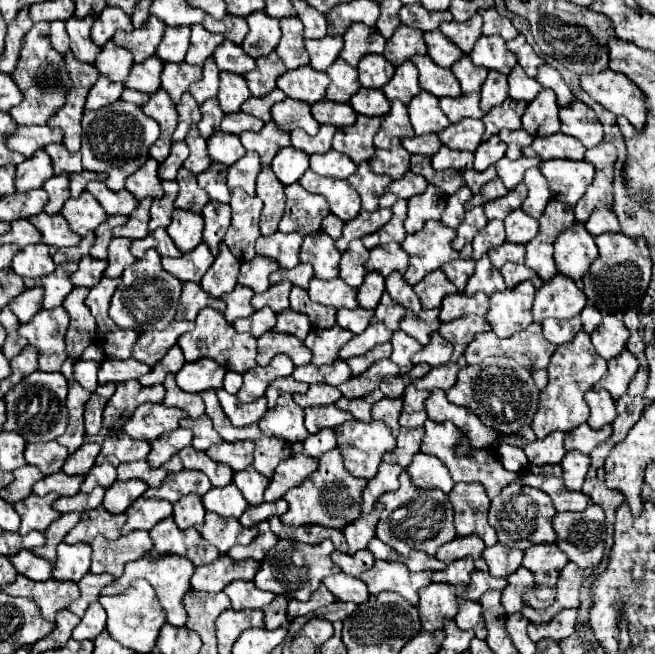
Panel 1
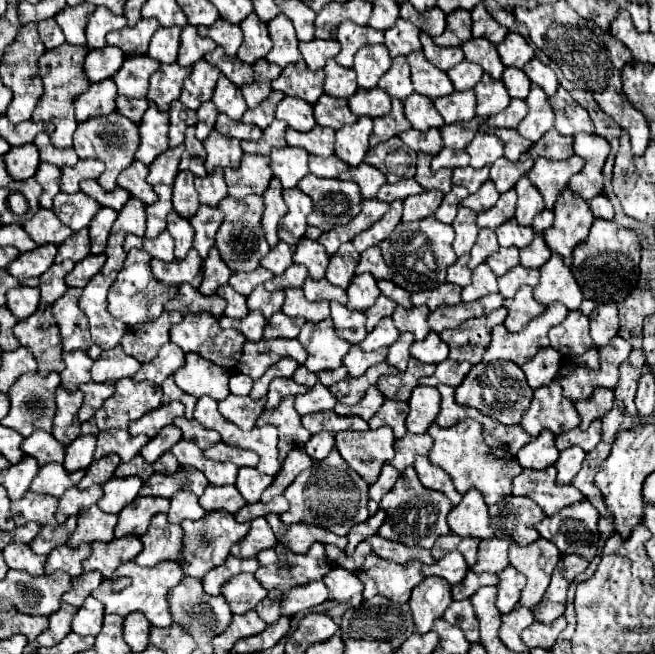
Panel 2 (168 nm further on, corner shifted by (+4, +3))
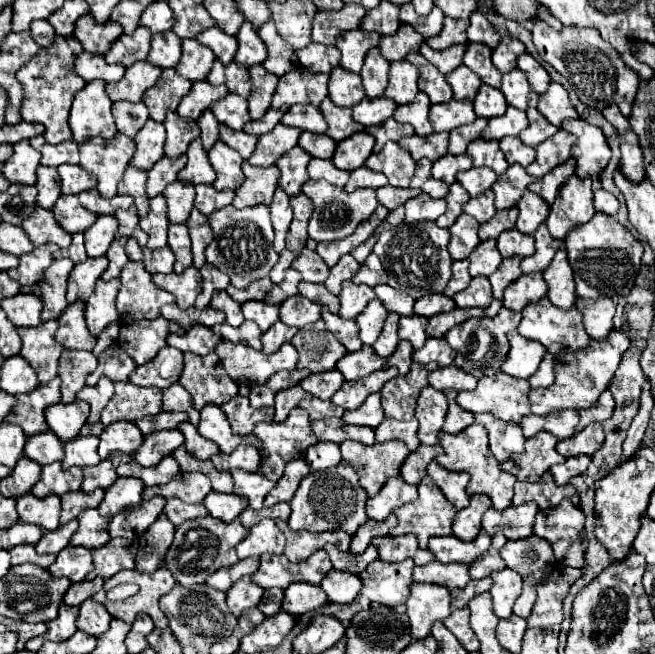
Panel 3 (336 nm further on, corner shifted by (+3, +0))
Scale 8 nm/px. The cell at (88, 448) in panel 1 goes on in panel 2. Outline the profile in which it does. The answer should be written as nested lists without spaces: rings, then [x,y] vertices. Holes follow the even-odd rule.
[[[79,436],[75,442],[71,442],[65,448],[65,470],[77,472],[81,468],[87,468],[93,462],[95,452],[95,436]]]

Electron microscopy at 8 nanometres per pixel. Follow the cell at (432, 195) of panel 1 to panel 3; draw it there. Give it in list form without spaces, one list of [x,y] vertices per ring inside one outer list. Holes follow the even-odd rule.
[[[420,193],[418,197],[406,201],[406,221],[416,223],[416,221],[436,221],[444,211],[446,211],[446,201],[444,199],[434,199],[426,193]]]

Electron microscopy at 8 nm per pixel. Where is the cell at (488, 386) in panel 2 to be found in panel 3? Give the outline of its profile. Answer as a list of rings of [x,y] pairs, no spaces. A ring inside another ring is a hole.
[[[498,373],[496,379],[484,377],[474,391],[458,393],[458,405],[472,413],[492,413],[502,421],[520,423],[530,413],[528,403],[530,385],[526,379],[514,379],[506,373]]]

